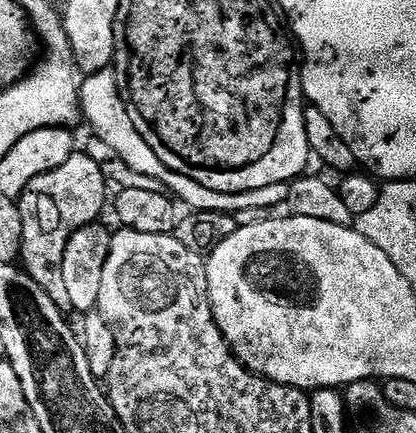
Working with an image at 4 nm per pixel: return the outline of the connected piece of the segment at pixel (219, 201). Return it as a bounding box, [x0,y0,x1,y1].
[79,67,291,215]

